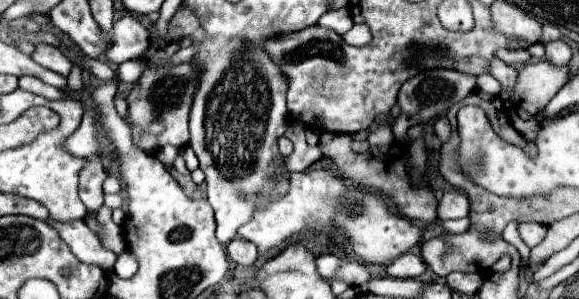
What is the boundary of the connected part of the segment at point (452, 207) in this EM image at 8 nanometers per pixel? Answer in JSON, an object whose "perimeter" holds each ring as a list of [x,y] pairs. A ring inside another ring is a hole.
{"perimeter":[[[459,189],[445,191],[445,195],[439,201],[439,219],[461,219],[469,215],[469,199]]]}

